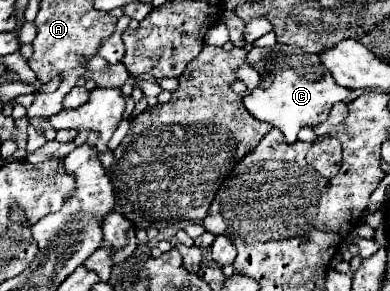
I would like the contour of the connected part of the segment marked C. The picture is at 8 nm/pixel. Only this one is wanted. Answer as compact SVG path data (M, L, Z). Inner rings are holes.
M280 45L274 47L252 47L248 51L246 61L250 65L258 67L258 73L268 73L274 77L270 87L256 87L244 97L244 105L248 113L260 121L272 123L272 127L280 129L286 135L288 143L296 141L296 135L302 127L318 127L328 117L330 109L338 101L346 101L350 91L346 87L336 85L328 69L320 63L318 55L304 53L298 47L292 45Z

